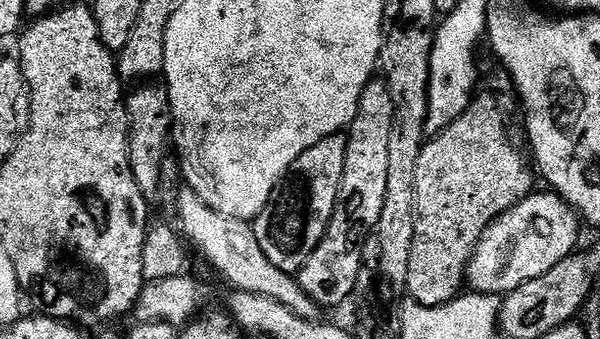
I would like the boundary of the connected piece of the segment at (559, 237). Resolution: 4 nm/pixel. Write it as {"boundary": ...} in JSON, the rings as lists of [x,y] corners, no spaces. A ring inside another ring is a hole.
{"boundary":[[[533,191],[484,231],[468,264],[466,284],[471,291],[503,297],[534,278],[542,278],[546,270],[554,270],[558,262],[577,251],[581,221],[561,196],[543,191]]]}

